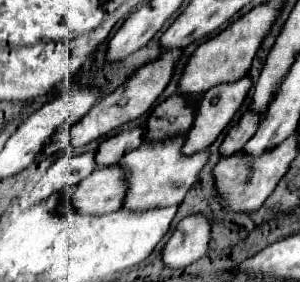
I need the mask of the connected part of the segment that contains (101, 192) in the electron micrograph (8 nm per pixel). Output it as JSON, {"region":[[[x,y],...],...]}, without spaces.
{"region":[[[119,164],[97,168],[73,188],[69,194],[71,206],[87,214],[107,214],[111,210],[119,210],[127,194],[127,180],[123,172],[125,170]]]}

